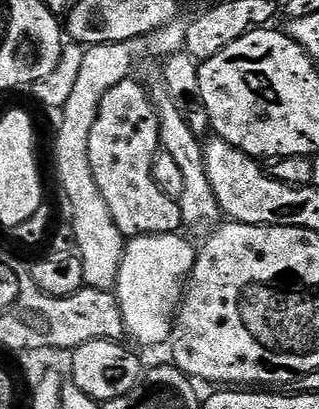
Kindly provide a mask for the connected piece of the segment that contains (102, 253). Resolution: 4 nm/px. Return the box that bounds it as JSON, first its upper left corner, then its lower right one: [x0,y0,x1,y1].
[56,39,146,291]

